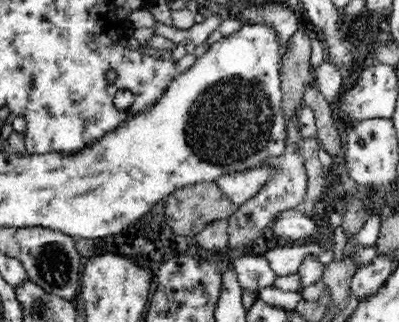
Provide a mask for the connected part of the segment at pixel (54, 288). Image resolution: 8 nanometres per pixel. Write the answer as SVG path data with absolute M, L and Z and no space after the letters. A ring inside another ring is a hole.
M31 226L17 229L16 238L20 245L18 262L22 264L34 284L46 292L72 300L80 287L80 254L76 251L76 236L68 236L50 228Z

